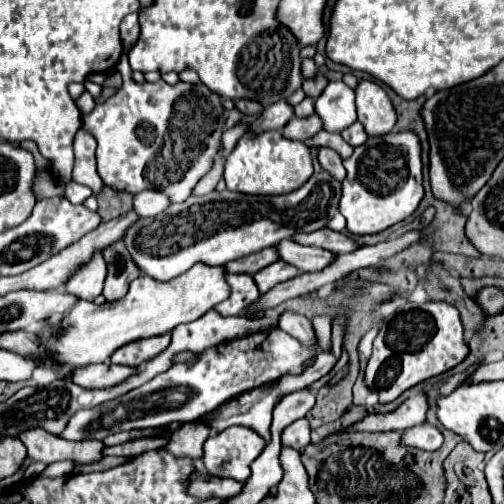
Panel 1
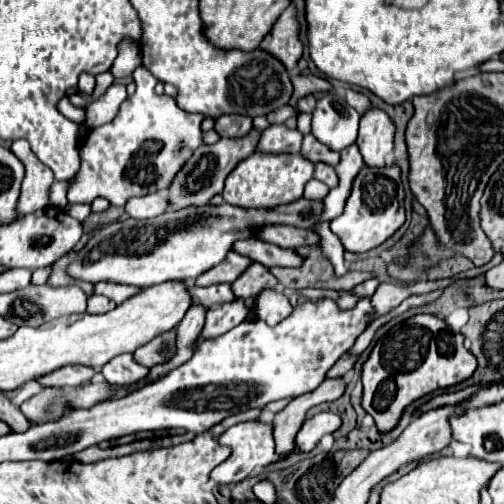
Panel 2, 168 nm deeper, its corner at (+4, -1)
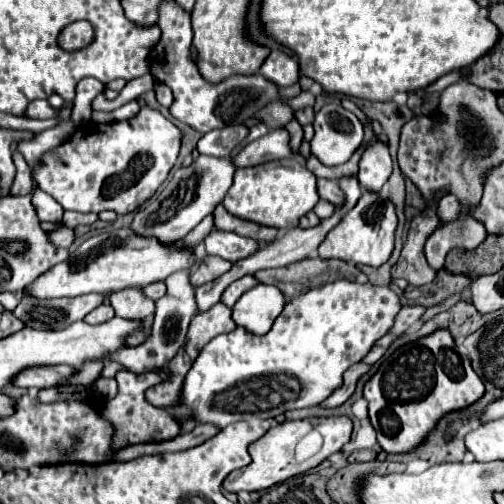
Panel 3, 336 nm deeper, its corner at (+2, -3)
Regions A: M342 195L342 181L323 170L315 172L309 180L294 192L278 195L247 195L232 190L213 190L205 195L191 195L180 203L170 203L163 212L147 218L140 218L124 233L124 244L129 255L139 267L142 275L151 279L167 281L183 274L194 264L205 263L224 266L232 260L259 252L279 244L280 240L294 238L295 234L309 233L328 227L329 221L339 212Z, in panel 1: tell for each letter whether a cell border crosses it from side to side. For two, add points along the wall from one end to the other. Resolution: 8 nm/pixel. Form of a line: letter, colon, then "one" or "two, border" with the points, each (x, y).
A: one

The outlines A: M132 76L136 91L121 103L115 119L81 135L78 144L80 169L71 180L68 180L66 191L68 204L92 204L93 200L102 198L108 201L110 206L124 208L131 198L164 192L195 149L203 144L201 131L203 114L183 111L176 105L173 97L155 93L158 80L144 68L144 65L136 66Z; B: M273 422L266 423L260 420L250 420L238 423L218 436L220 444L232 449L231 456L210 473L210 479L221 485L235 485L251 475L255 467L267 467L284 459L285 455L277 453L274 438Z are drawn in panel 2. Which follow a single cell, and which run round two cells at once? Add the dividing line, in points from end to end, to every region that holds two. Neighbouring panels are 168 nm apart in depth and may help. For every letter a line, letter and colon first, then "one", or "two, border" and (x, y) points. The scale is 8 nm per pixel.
A: one
B: one

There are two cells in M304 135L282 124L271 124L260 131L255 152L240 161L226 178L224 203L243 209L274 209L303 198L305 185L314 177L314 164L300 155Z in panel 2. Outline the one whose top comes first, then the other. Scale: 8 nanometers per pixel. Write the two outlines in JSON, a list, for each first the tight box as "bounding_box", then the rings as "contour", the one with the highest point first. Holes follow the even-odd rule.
[{"bounding_box":[255,123,304,154],"contour":[[[283,123],[271,124],[260,131],[255,152],[300,154],[303,138],[304,135],[297,129],[291,129]]]},{"bounding_box":[222,153,314,209],"contour":[[[258,153],[240,161],[226,178],[222,197],[224,203],[243,209],[274,209],[303,198],[305,185],[314,177],[314,164],[300,154]]]}]

